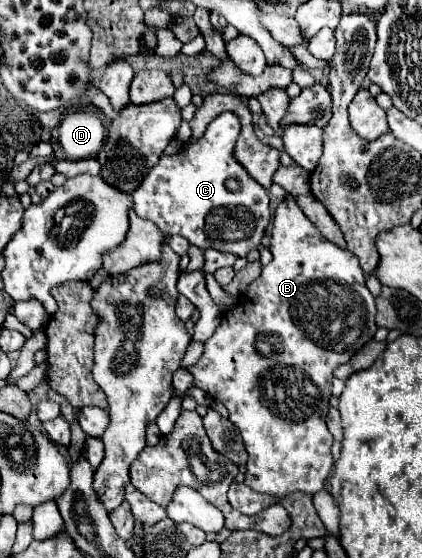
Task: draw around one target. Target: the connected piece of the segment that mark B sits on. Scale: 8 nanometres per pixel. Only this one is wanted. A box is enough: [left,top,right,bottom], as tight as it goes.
[189,197,377,499]

